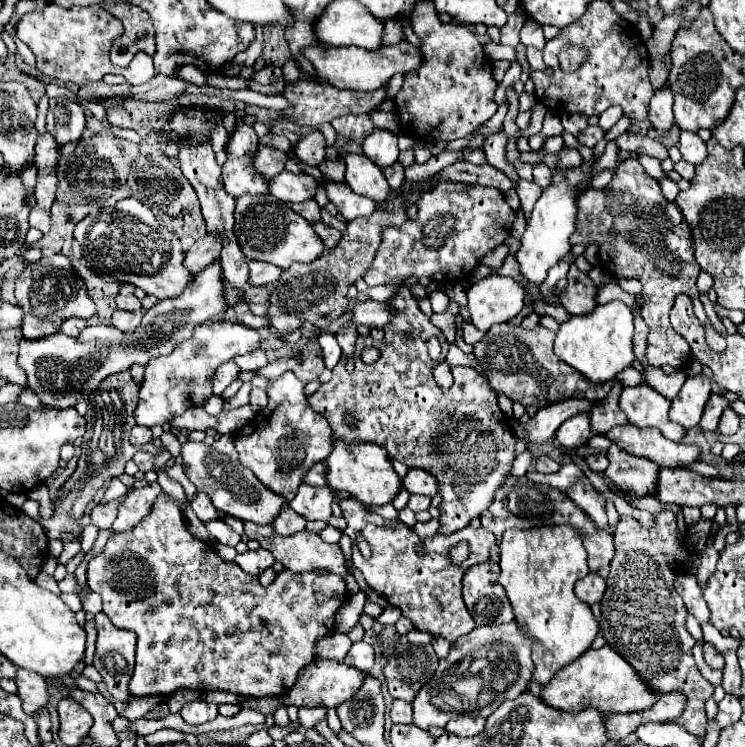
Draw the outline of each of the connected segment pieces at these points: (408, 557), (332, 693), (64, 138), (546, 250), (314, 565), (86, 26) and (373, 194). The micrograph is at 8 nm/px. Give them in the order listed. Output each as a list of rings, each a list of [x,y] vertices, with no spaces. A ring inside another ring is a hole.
[[[352,497],[340,501],[340,507],[344,519],[348,521],[346,535],[354,543],[352,549],[354,567],[358,567],[364,573],[366,583],[378,595],[384,595],[388,603],[400,607],[402,615],[410,619],[418,631],[426,631],[432,633],[434,637],[444,637],[446,641],[454,643],[460,635],[466,635],[476,627],[462,599],[462,575],[466,567],[490,559],[490,549],[496,543],[496,537],[490,531],[486,531],[484,527],[474,529],[468,525],[462,531],[456,531],[454,535],[436,535],[436,537],[420,539],[402,521],[382,519],[380,515],[366,511],[366,507]],[[356,533],[362,533],[372,547],[372,555],[368,559],[364,559],[362,553],[356,549]],[[460,541],[472,545],[472,555],[464,563],[454,565],[450,561],[450,547],[458,545]],[[418,543],[424,545],[426,549],[424,555],[416,553]]]
[[[314,659],[310,667],[304,667],[294,683],[294,687],[282,695],[284,705],[294,707],[336,707],[338,703],[350,699],[354,691],[358,691],[358,685],[362,685],[362,671],[346,665],[346,663],[334,663],[324,659]]]
[[[50,99],[46,129],[58,141],[58,145],[80,141],[86,131],[86,115],[78,103]]]
[[[596,155],[590,161],[582,161],[578,167],[568,169],[564,181],[554,183],[548,189],[544,189],[540,199],[536,201],[530,221],[526,223],[526,231],[522,235],[522,249],[516,255],[520,263],[520,271],[530,283],[542,285],[548,275],[548,269],[554,267],[560,259],[564,259],[564,255],[572,249],[568,239],[576,229],[578,197],[584,189],[590,187],[590,175],[592,175],[594,165],[596,165]]]
[[[244,523],[244,533],[250,537],[250,539],[256,539],[264,549],[272,551],[272,555],[276,557],[276,561],[280,561],[286,569],[290,571],[312,571],[312,569],[320,569],[320,571],[330,571],[330,573],[336,573],[336,575],[342,575],[346,577],[346,567],[344,567],[344,553],[340,549],[340,545],[330,545],[330,543],[324,543],[320,539],[318,533],[314,531],[300,531],[300,533],[294,533],[294,535],[278,535],[270,525],[254,525],[254,523]]]
[[[54,3],[46,5],[42,11],[26,13],[18,23],[16,37],[30,47],[30,51],[36,55],[36,67],[40,73],[58,79],[62,83],[86,83],[86,81],[98,81],[106,73],[124,75],[124,79],[130,85],[142,85],[148,79],[156,75],[152,57],[144,51],[138,51],[132,63],[124,69],[114,67],[110,63],[108,51],[116,37],[124,33],[124,25],[120,19],[110,15],[100,5],[96,7],[70,7],[62,9]]]
[[[342,155],[346,165],[346,183],[358,195],[366,195],[382,203],[390,195],[390,185],[386,183],[380,167],[364,155]]]

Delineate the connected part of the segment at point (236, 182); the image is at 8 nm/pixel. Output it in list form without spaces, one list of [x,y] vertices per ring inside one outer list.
[[[238,123],[228,139],[228,161],[222,169],[224,187],[230,195],[258,195],[268,191],[268,179],[252,169],[252,155],[258,149],[258,137],[246,123]]]

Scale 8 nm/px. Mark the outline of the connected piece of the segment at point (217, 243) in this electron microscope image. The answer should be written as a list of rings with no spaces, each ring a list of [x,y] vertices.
[[[206,233],[202,239],[198,239],[188,251],[186,251],[186,269],[188,271],[202,271],[202,267],[208,267],[214,259],[220,257],[222,249],[222,237],[214,233]]]

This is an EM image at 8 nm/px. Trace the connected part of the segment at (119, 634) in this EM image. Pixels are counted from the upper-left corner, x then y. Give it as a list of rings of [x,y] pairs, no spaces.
[[[104,613],[96,615],[96,655],[94,667],[100,671],[108,693],[116,701],[128,701],[128,681],[134,671],[136,635],[126,629],[118,629]]]

